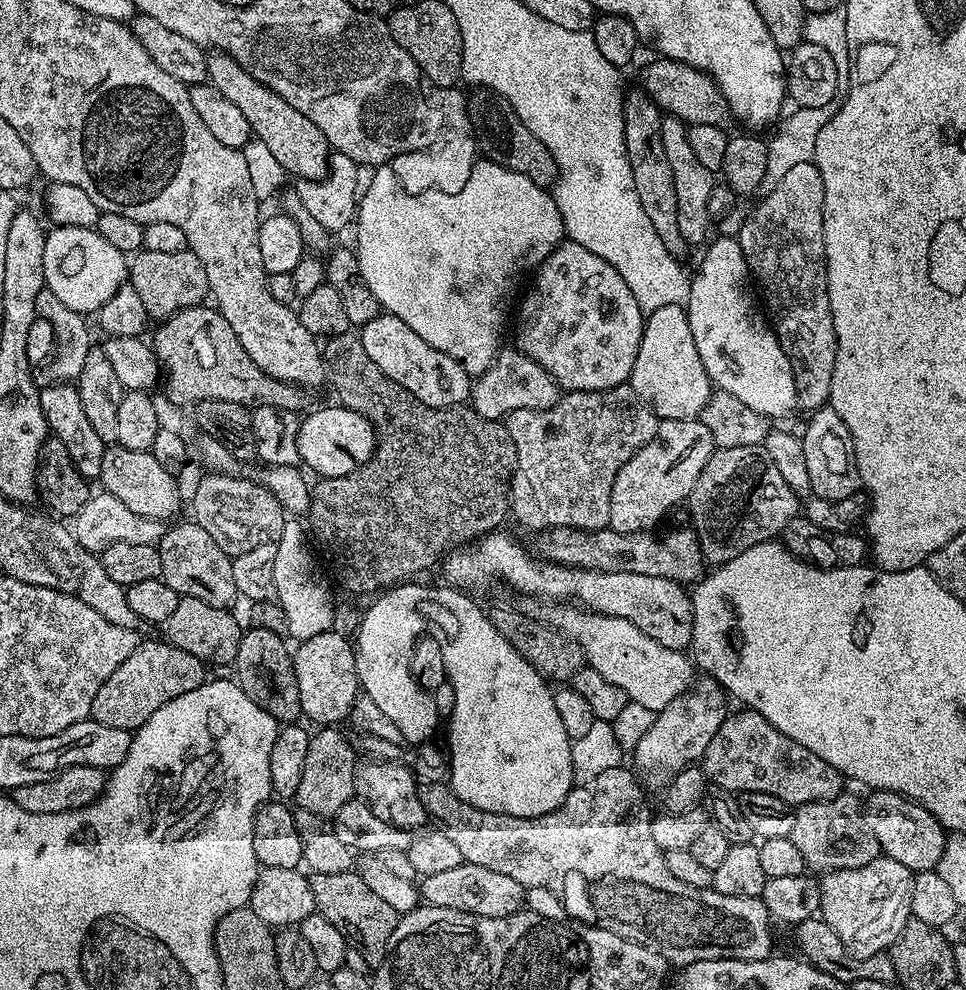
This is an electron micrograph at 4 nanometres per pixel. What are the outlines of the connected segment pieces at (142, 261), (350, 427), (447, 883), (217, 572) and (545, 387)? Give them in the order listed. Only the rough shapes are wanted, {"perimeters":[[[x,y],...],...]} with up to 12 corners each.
{"perimeters":[[[141,250],[128,274],[149,317],[163,322],[209,295],[190,250]],[[354,410],[300,420],[298,454],[320,478],[345,476],[374,454]],[[468,861],[423,877],[429,907],[506,918],[524,885]],[[195,522],[158,545],[180,597],[231,609],[233,557]],[[515,346],[475,377],[470,407],[503,421],[562,390]]]}

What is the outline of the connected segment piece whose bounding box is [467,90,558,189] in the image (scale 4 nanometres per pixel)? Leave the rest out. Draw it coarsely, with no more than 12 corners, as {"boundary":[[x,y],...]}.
{"boundary":[[491,90],[467,97],[485,161],[543,188],[558,169],[516,111]]}

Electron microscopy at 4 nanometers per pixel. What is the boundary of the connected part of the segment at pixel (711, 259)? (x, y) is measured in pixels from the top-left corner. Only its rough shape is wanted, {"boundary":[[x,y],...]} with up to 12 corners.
{"boundary":[[739,239],[703,249],[686,302],[719,391],[800,408]]}

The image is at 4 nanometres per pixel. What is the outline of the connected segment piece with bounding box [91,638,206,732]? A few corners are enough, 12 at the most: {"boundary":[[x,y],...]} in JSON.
{"boundary":[[141,639],[102,682],[91,719],[132,732],[206,682],[206,666]]}

